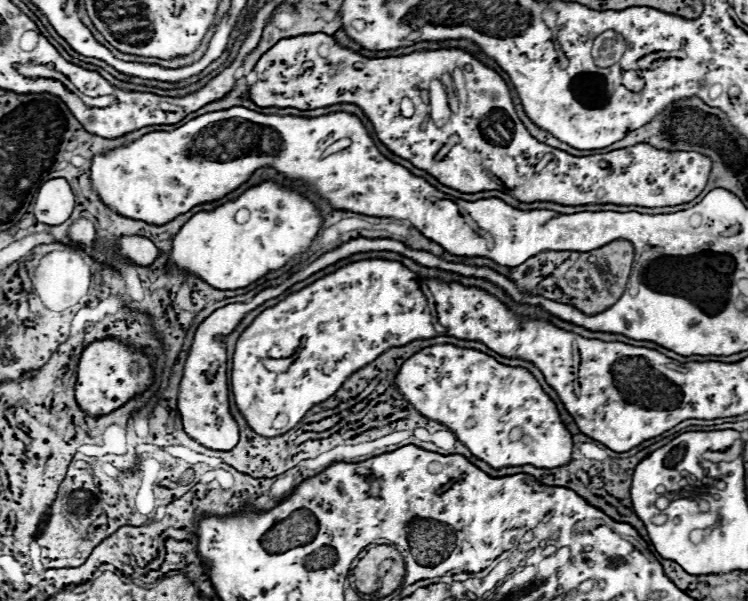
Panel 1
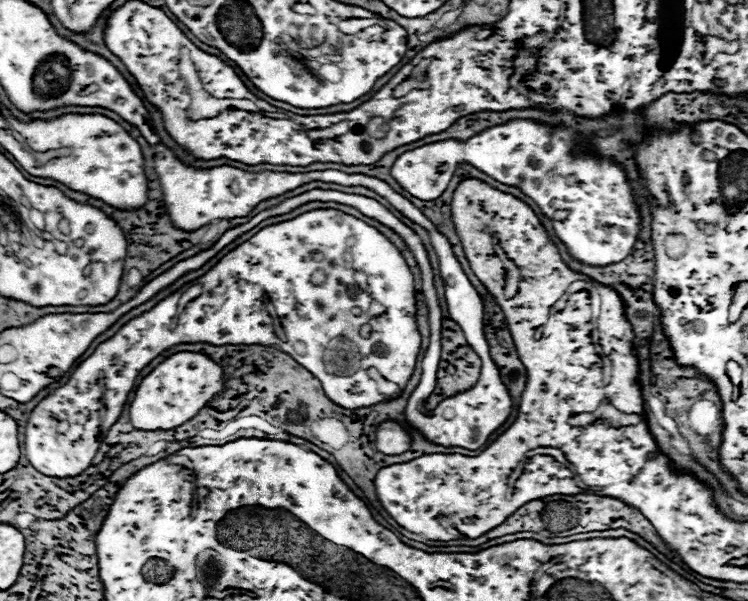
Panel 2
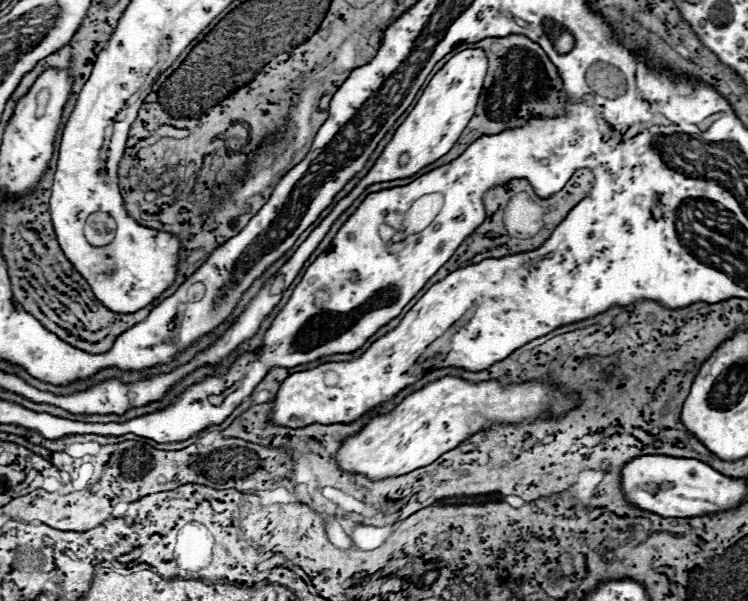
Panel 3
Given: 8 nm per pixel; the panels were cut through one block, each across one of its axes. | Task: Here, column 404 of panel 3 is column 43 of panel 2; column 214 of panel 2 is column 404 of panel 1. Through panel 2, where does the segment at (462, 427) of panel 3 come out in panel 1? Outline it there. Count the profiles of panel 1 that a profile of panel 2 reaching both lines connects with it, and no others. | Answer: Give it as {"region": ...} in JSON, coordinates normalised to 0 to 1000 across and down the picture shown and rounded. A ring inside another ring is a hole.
{"region":[[[479,433],[460,446],[452,446],[444,456],[406,476],[398,486],[385,489],[377,502],[364,512],[356,512],[350,522],[340,529],[340,536],[324,552],[316,569],[316,586],[311,591],[311,612],[309,624],[309,649],[313,652],[316,676],[326,689],[334,712],[353,727],[368,727],[393,712],[404,692],[422,676],[425,669],[439,666],[457,639],[460,626],[473,622],[476,616],[487,612],[497,599],[503,599],[511,586],[527,576],[543,576],[553,566],[580,562],[583,549],[575,536],[572,496],[561,483],[561,459],[545,449],[537,436],[529,433]],[[409,562],[409,576],[404,579],[401,592],[390,602],[390,609],[377,619],[361,619],[353,609],[356,596],[385,596],[396,586],[398,569]],[[382,686],[385,709],[377,715],[365,710],[366,696]]]}

